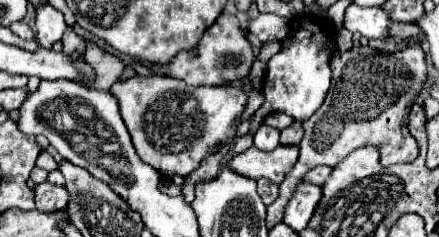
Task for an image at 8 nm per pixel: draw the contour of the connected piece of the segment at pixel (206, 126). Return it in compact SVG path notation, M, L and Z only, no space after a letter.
M133 76L127 82L115 82L111 94L119 100L139 158L151 164L163 180L175 174L189 176L221 144L231 144L247 106L247 94L237 86L191 88L183 80L163 76Z

